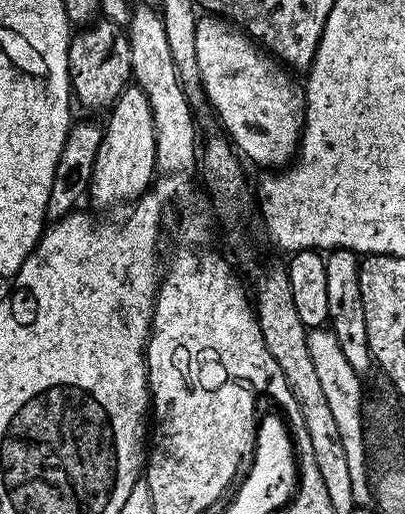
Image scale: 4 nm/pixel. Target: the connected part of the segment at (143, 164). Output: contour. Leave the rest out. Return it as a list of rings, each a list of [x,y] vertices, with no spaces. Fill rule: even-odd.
[[[136,85],[125,88],[109,108],[101,132],[99,153],[95,157],[93,176],[89,182],[88,198],[97,207],[117,207],[120,203],[132,204],[150,190],[153,173],[158,170],[156,161],[155,120],[147,93]]]

